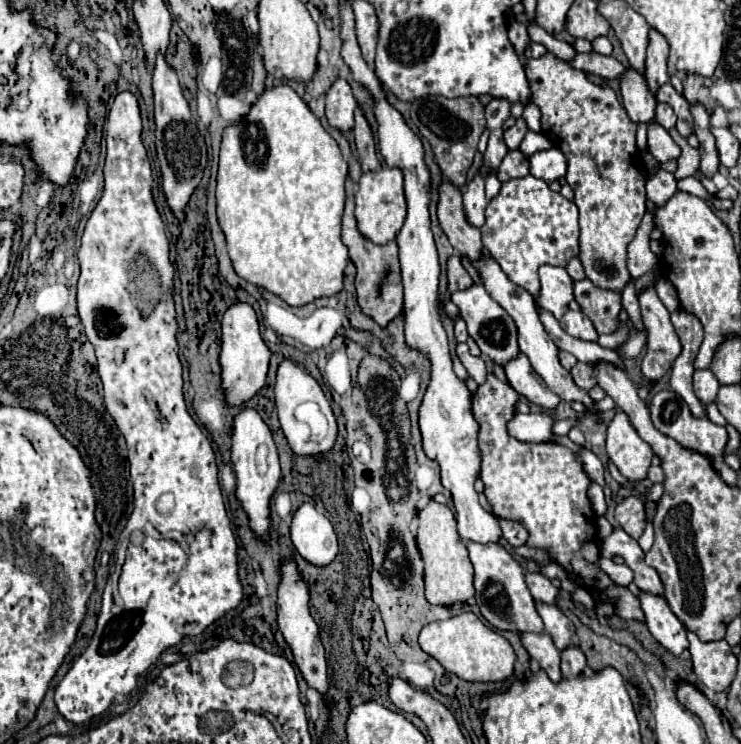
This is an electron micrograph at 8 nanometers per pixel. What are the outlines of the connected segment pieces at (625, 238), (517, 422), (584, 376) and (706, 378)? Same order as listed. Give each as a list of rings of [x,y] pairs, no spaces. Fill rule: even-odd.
[[[552,53],[524,63],[526,77],[532,89],[532,103],[542,111],[542,135],[546,135],[568,159],[566,181],[574,189],[574,203],[580,211],[580,259],[586,277],[594,285],[622,291],[630,281],[626,269],[626,245],[632,241],[644,213],[646,213],[646,167],[636,147],[636,123],[630,121],[626,109],[620,105],[616,93],[608,85],[596,85],[584,71],[570,67]]]
[[[516,413],[508,425],[510,435],[520,441],[550,441],[554,419],[548,413]]]
[[[576,363],[576,365],[570,369],[570,373],[572,373],[574,383],[576,383],[580,389],[584,389],[584,391],[588,391],[588,389],[592,389],[592,387],[596,385],[594,369],[592,369],[590,365],[586,365],[586,363]]]
[[[698,369],[694,371],[694,393],[702,403],[712,403],[718,393],[718,379],[710,369]]]

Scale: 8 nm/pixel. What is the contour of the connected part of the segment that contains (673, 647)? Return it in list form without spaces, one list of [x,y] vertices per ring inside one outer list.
[[[642,593],[640,603],[646,613],[646,625],[650,633],[666,651],[670,651],[672,655],[680,655],[684,649],[688,649],[686,629],[662,597]]]

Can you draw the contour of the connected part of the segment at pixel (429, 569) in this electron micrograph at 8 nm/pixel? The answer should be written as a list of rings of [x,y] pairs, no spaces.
[[[430,501],[418,513],[418,535],[416,543],[424,561],[424,581],[426,581],[426,599],[432,605],[454,605],[466,603],[474,597],[474,567],[468,557],[468,549],[456,533],[454,513],[436,501]]]

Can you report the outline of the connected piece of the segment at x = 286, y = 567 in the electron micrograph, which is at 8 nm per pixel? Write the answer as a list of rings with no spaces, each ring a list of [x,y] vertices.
[[[284,563],[280,567],[282,573],[282,581],[278,587],[278,627],[286,639],[286,643],[290,645],[292,653],[294,653],[294,661],[302,673],[302,677],[306,679],[308,687],[316,689],[320,695],[328,695],[328,665],[326,665],[326,655],[324,655],[324,647],[320,643],[320,635],[318,635],[318,625],[310,615],[308,609],[308,585],[300,579],[300,573],[296,569],[296,563]]]

